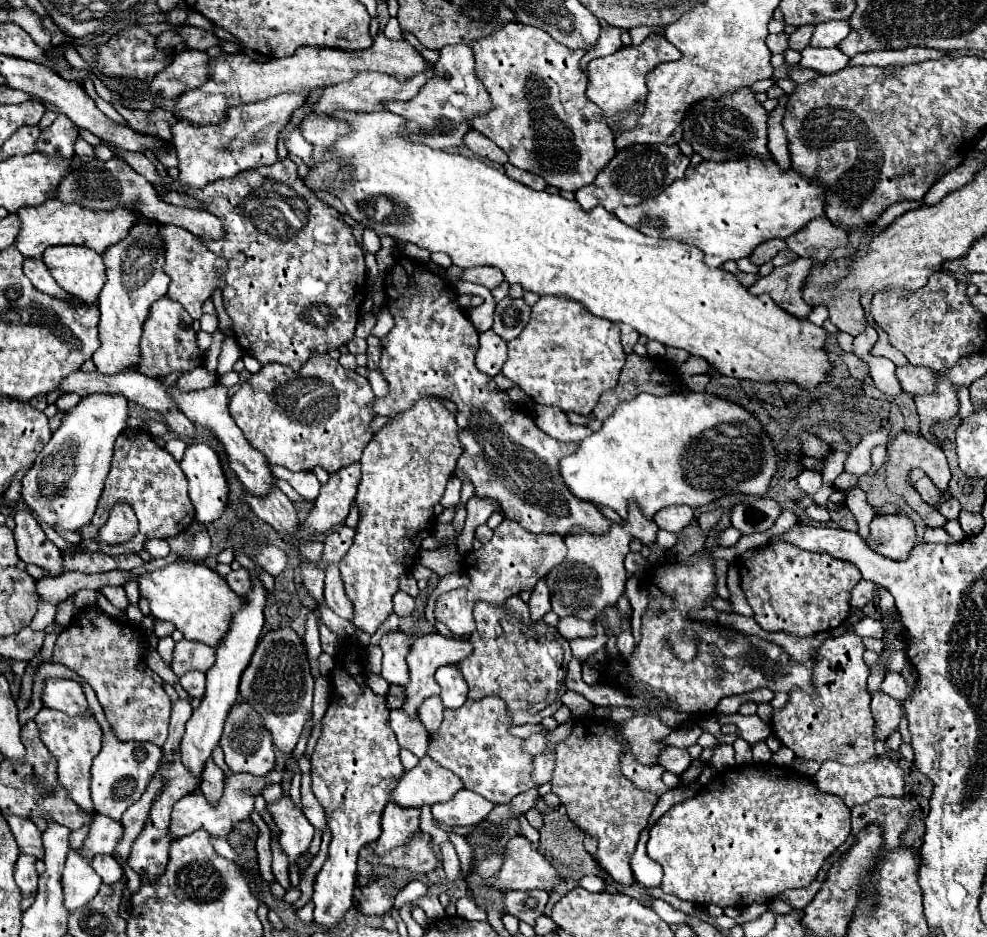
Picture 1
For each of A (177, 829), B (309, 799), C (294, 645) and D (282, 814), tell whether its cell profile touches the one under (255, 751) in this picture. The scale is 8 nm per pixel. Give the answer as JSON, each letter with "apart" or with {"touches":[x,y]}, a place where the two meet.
{"A":{"touches":[251,773]},"B":"apart","C":{"touches":[262,721]},"D":"apart"}

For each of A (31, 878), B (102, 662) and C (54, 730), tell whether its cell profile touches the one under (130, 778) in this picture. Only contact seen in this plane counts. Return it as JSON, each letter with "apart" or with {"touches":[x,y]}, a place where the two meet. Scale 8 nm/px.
{"A":"apart","B":{"touches":[109,723]},"C":{"touches":[94,758]}}

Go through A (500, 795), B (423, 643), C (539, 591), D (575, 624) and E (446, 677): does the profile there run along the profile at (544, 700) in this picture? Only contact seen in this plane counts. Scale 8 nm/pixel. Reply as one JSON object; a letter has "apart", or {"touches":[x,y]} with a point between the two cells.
{"A":{"touches":[499,698]},"B":{"touches":[468,654]},"C":{"touches":[530,615]},"D":{"touches":[560,634]},"E":{"touches":[464,679]}}

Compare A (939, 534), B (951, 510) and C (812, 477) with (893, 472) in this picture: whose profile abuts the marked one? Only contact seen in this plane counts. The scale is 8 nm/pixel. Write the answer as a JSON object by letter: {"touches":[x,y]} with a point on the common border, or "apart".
{"A":{"touches":[934,527]},"B":{"touches":[941,514]},"C":"apart"}

